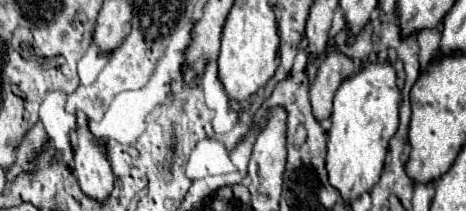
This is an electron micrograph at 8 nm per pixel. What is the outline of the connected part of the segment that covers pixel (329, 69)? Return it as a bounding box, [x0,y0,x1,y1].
[311,53,359,123]

